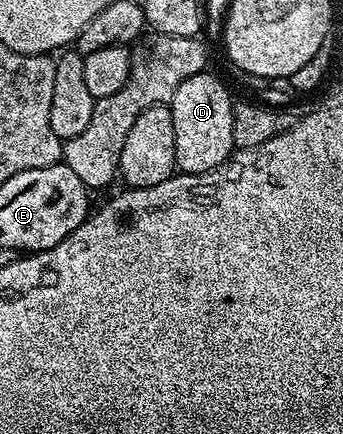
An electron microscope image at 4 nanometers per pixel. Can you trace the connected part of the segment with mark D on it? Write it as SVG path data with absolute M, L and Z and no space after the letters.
M202 73L195 77L187 77L179 89L175 89L175 97L167 104L171 113L171 121L175 121L175 161L176 170L182 175L202 175L224 163L235 148L231 121L233 120L234 96L229 96L229 91L210 73Z

